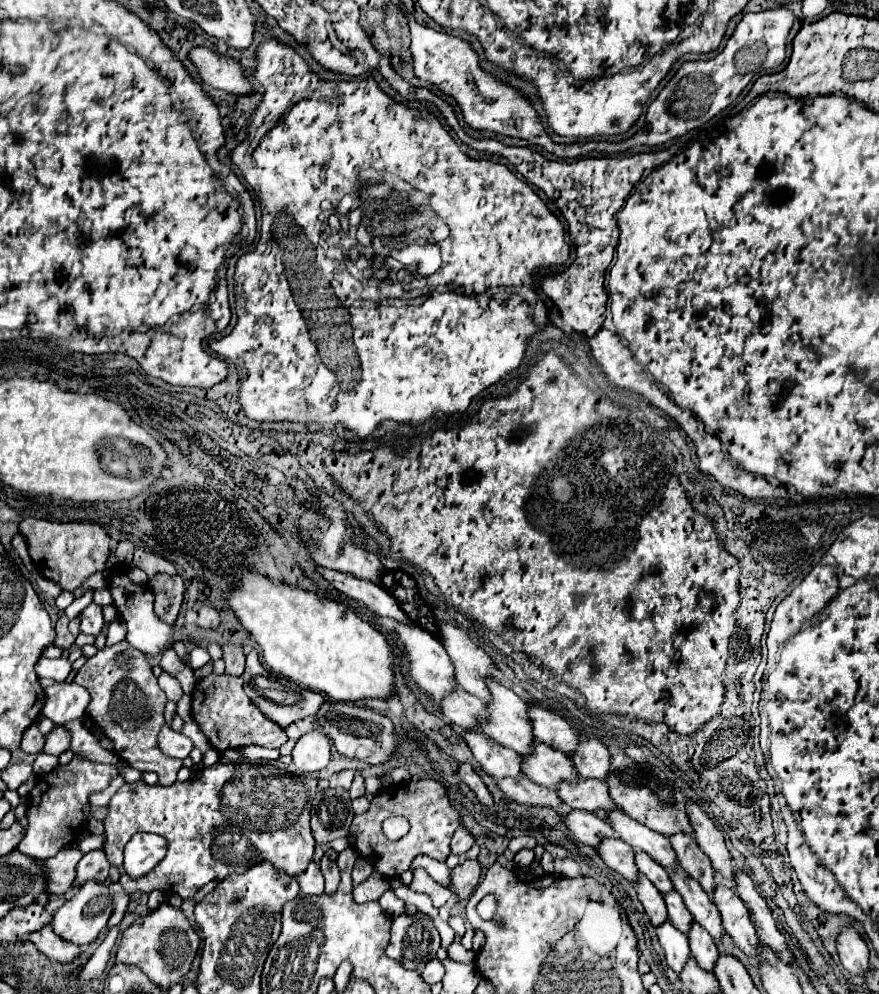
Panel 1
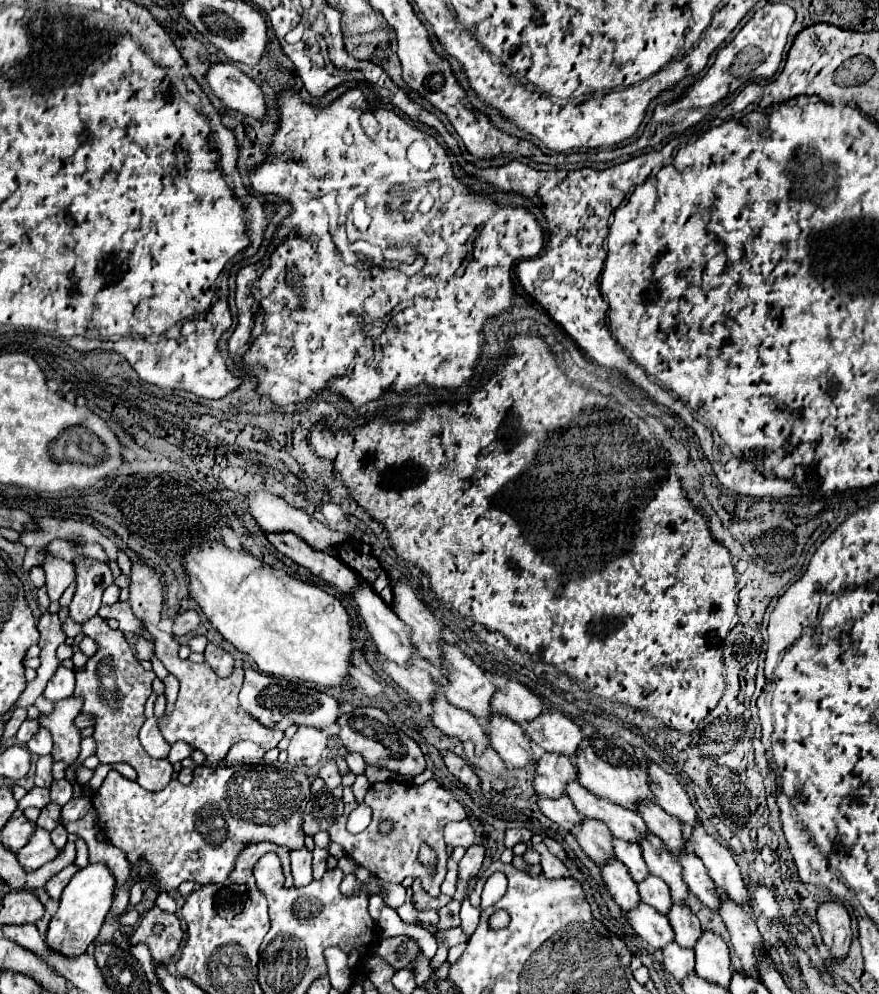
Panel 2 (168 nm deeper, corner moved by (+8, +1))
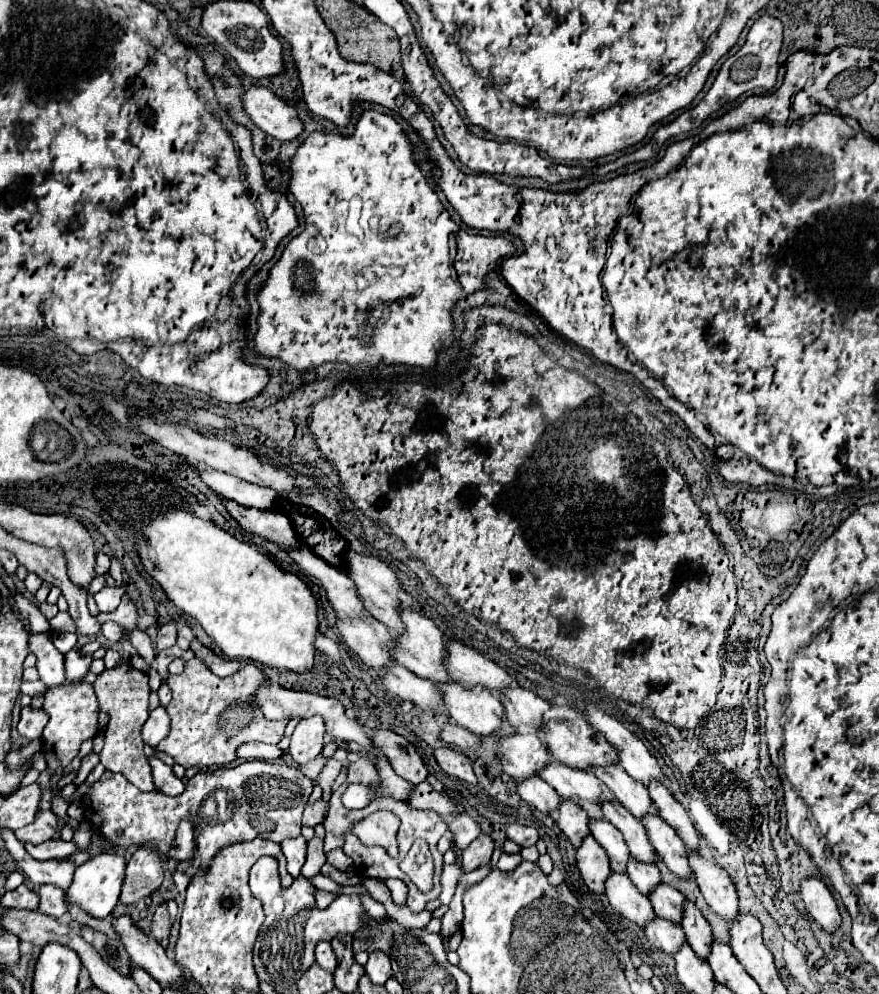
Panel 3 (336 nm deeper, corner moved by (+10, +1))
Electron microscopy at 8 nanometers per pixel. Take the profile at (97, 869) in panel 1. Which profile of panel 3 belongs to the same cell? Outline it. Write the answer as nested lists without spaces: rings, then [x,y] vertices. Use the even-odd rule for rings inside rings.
[[[45,884],[41,886],[39,890],[39,910],[47,916],[53,916],[53,918],[63,918],[67,914],[67,902],[65,902],[65,892],[57,886],[51,886],[51,884]]]

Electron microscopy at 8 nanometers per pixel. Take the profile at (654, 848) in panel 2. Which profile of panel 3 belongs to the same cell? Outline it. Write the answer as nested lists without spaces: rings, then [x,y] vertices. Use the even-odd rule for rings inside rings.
[[[601,802],[601,810],[605,820],[609,820],[625,838],[631,856],[635,856],[639,862],[655,862],[657,854],[647,842],[647,832],[643,830],[643,824],[629,812],[621,802]]]

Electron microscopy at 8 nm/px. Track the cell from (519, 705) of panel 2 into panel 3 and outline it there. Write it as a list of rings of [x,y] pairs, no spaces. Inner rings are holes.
[[[449,640],[445,644],[445,650],[445,670],[449,672],[451,680],[467,682],[467,686],[475,686],[475,682],[479,682],[487,686],[491,692],[503,690],[505,686],[513,684],[513,678],[503,668],[499,668],[489,658],[481,656],[477,650],[457,640]]]

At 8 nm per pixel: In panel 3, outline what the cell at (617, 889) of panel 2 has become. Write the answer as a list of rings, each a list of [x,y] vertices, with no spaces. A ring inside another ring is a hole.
[[[591,834],[577,848],[575,866],[581,872],[587,888],[591,892],[603,894],[603,882],[607,880],[611,868],[607,866],[607,854],[603,854],[601,846],[595,842],[595,838],[591,838]]]

